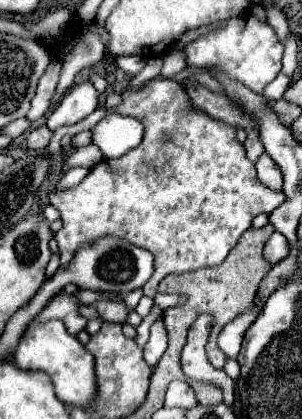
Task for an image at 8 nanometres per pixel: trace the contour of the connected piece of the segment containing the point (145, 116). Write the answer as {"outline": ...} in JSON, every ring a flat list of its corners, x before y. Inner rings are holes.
{"outline":[[160,77,152,79,138,91,124,91,122,103,108,109,108,113,112,111,142,119,144,139,126,155,94,165,86,179,76,187,50,193,50,205,60,211,60,219,64,223,54,235,60,247,62,267,66,267,66,263,70,265,70,259,74,259,76,251,86,243,92,243,104,235,124,239,154,253,154,275,142,287,146,297,154,297,158,283,170,273,180,275,186,271,220,265,242,233,252,225,256,215,272,213,280,203,286,201,284,191,274,191,256,177,256,167,248,161,244,145,236,139,236,129,196,109,180,83]]}

